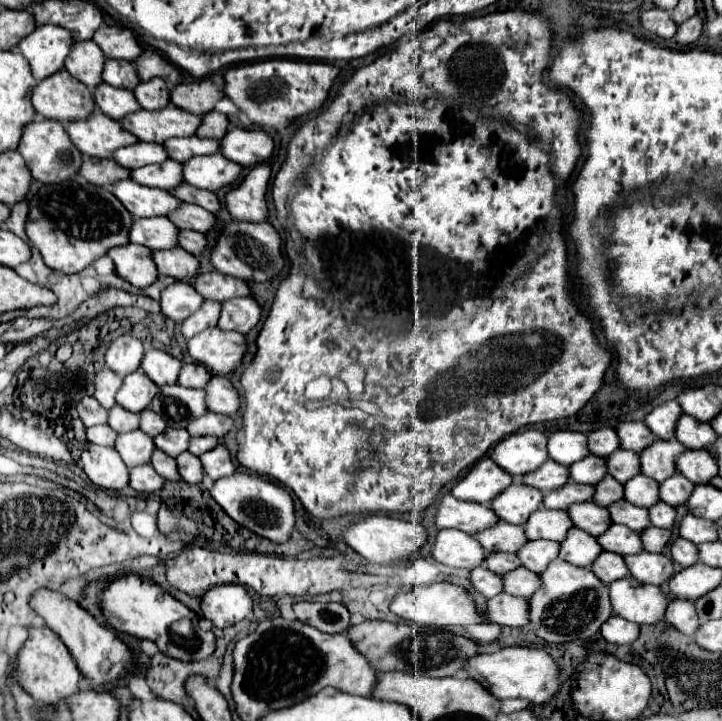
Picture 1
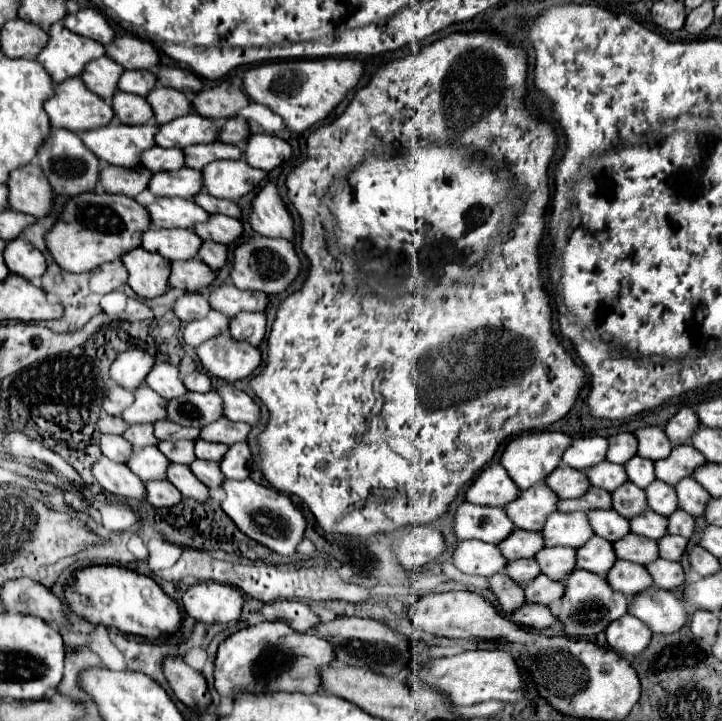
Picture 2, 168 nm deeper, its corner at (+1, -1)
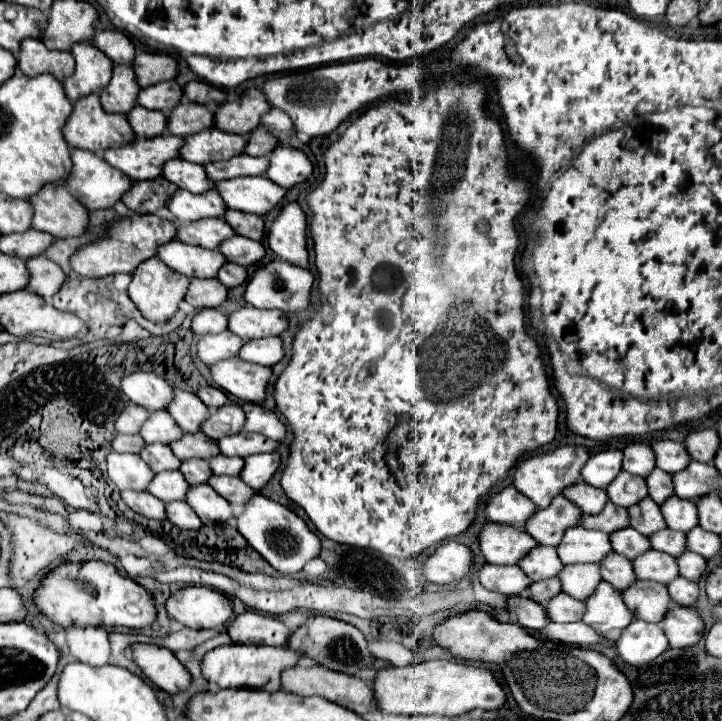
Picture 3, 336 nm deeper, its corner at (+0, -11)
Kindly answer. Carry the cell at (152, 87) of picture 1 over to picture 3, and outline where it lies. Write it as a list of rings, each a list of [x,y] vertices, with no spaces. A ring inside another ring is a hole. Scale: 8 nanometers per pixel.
[[[179,102],[167,118],[167,130],[173,136],[185,136],[199,132],[203,128],[213,126],[213,112],[207,106],[193,104],[193,102]]]

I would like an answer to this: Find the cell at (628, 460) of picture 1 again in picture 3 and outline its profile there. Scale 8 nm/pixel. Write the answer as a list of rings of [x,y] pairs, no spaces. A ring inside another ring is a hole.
[[[655,468],[647,478],[647,488],[649,488],[649,496],[657,502],[663,504],[665,498],[669,498],[673,494],[673,482],[671,482],[671,474]]]

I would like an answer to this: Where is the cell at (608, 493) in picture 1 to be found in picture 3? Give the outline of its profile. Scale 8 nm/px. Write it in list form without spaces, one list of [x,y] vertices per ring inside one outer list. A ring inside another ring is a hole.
[[[649,496],[639,504],[633,504],[631,508],[627,508],[627,512],[629,512],[629,526],[645,536],[665,528],[665,520],[659,512],[659,506]]]

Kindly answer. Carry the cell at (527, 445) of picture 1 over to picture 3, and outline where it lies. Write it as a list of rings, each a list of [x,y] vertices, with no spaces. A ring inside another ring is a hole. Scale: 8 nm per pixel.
[[[561,446],[561,448],[545,452],[545,454],[529,456],[517,464],[515,474],[513,474],[513,486],[523,496],[533,500],[533,504],[537,504],[537,508],[547,508],[553,496],[557,496],[565,486],[575,484],[579,480],[579,470],[587,462],[587,458],[589,458],[589,454],[587,454],[585,446]]]

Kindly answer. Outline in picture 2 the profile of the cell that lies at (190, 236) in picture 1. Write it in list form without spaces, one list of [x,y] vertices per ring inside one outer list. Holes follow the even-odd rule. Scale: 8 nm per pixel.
[[[206,240],[200,248],[200,260],[208,264],[212,270],[220,270],[228,262],[228,248],[224,244]]]

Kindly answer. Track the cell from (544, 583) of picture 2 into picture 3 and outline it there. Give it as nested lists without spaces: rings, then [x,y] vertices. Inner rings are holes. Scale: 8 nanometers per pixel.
[[[563,592],[553,596],[553,600],[545,604],[545,614],[549,616],[551,622],[579,622],[583,612],[585,604]]]

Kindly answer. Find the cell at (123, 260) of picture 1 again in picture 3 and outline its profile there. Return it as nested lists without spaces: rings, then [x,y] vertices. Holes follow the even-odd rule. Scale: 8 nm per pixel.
[[[149,258],[143,264],[139,264],[131,276],[133,276],[133,280],[131,280],[129,290],[127,290],[129,298],[133,300],[133,304],[141,310],[141,314],[145,318],[155,320],[155,322],[169,320],[177,312],[177,306],[183,300],[183,294],[185,294],[185,290],[189,286],[187,276],[181,276],[179,272],[171,270],[169,266],[165,266],[157,258]]]

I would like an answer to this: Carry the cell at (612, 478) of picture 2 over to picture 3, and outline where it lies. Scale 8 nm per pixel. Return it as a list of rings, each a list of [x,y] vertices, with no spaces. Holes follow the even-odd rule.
[[[621,472],[607,488],[605,488],[609,500],[617,506],[629,508],[633,504],[637,504],[639,500],[643,500],[647,496],[647,484],[645,478],[641,476],[633,476],[629,472]]]

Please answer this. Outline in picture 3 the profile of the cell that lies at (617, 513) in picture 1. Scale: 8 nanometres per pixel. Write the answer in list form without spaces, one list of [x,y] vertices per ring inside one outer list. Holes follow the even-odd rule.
[[[663,528],[661,532],[655,532],[653,536],[649,536],[649,542],[651,542],[651,548],[667,552],[677,558],[685,550],[685,532]]]

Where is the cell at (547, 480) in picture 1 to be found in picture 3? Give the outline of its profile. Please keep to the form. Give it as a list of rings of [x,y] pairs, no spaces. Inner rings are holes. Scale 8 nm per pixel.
[[[579,480],[577,484],[571,484],[561,494],[567,500],[573,500],[573,504],[577,504],[577,508],[581,508],[583,514],[597,514],[603,510],[603,506],[607,502],[607,494],[601,488],[593,488],[589,484],[585,484],[583,480]]]

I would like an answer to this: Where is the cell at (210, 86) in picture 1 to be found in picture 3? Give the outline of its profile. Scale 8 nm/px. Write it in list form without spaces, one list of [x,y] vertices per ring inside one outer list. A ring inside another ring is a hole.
[[[249,88],[239,98],[219,104],[219,108],[215,110],[215,126],[223,132],[249,134],[259,126],[261,114],[265,114],[269,108],[271,106],[267,104],[263,92]]]

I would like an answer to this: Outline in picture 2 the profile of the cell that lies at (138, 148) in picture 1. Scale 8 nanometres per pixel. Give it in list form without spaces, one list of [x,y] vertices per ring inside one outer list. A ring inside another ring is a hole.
[[[154,146],[154,148],[146,150],[140,156],[140,160],[152,172],[184,168],[184,152],[180,148],[160,148],[160,146]]]

